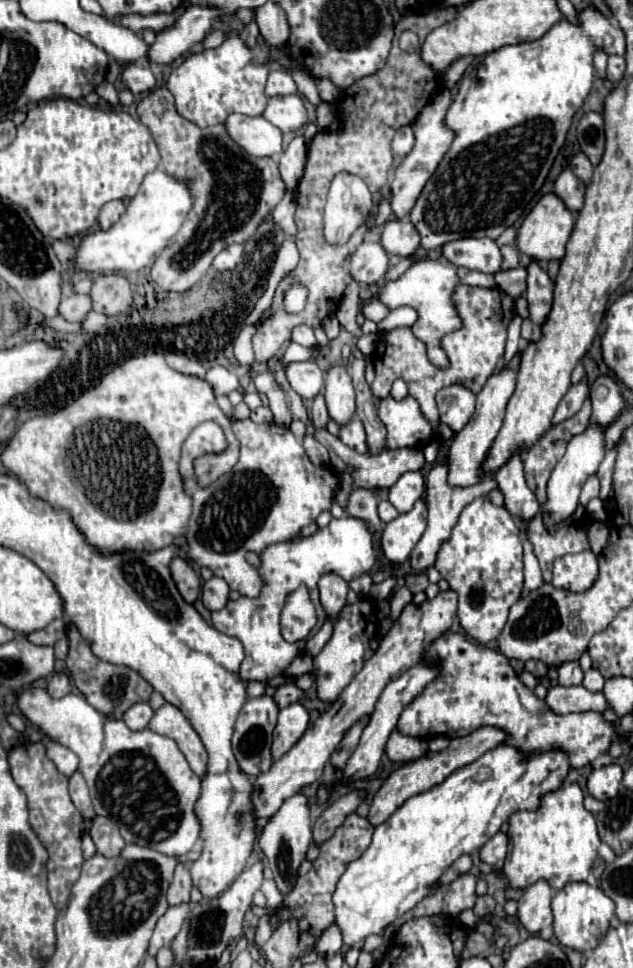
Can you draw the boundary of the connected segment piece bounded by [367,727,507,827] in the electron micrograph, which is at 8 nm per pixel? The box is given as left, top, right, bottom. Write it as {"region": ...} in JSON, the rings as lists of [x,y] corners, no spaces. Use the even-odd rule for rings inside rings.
{"region":[[[479,727],[479,729],[475,729],[473,733],[469,733],[469,735],[465,735],[465,737],[455,737],[455,739],[451,739],[451,745],[449,745],[447,749],[439,751],[439,753],[425,753],[423,757],[405,763],[403,767],[399,767],[397,771],[393,771],[393,773],[389,775],[389,779],[381,785],[381,789],[375,793],[367,821],[369,821],[373,827],[381,825],[381,823],[387,821],[387,817],[389,817],[391,813],[395,813],[395,809],[399,809],[409,797],[419,795],[419,793],[431,789],[433,785],[443,783],[455,769],[473,763],[475,759],[479,759],[479,757],[481,757],[483,753],[487,753],[489,749],[501,745],[505,739],[507,739],[507,733],[505,733],[503,729],[497,729],[497,727]]]}

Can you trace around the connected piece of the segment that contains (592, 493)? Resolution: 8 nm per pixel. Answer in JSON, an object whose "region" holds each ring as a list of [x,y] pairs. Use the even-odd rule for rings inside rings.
{"region":[[[597,475],[589,477],[587,483],[583,485],[581,495],[579,495],[579,503],[581,503],[581,505],[587,505],[593,497],[599,497],[599,479],[597,479]]]}

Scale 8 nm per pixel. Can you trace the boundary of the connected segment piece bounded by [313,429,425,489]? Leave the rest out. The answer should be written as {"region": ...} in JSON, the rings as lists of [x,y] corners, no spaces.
{"region":[[[315,429],[313,431],[313,437],[323,443],[329,451],[329,457],[331,457],[331,465],[339,471],[339,473],[349,473],[355,481],[357,487],[365,487],[365,489],[389,489],[391,485],[397,483],[397,479],[407,473],[407,471],[421,471],[423,465],[425,465],[425,457],[423,457],[423,451],[419,447],[405,447],[405,449],[385,449],[383,453],[379,455],[361,455],[361,453],[355,453],[351,447],[343,445],[339,441],[339,437],[331,435],[327,429]]]}

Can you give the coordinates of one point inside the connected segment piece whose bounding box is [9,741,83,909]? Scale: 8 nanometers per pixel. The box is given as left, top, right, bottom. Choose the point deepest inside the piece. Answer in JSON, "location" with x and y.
{"location":[56,822]}

